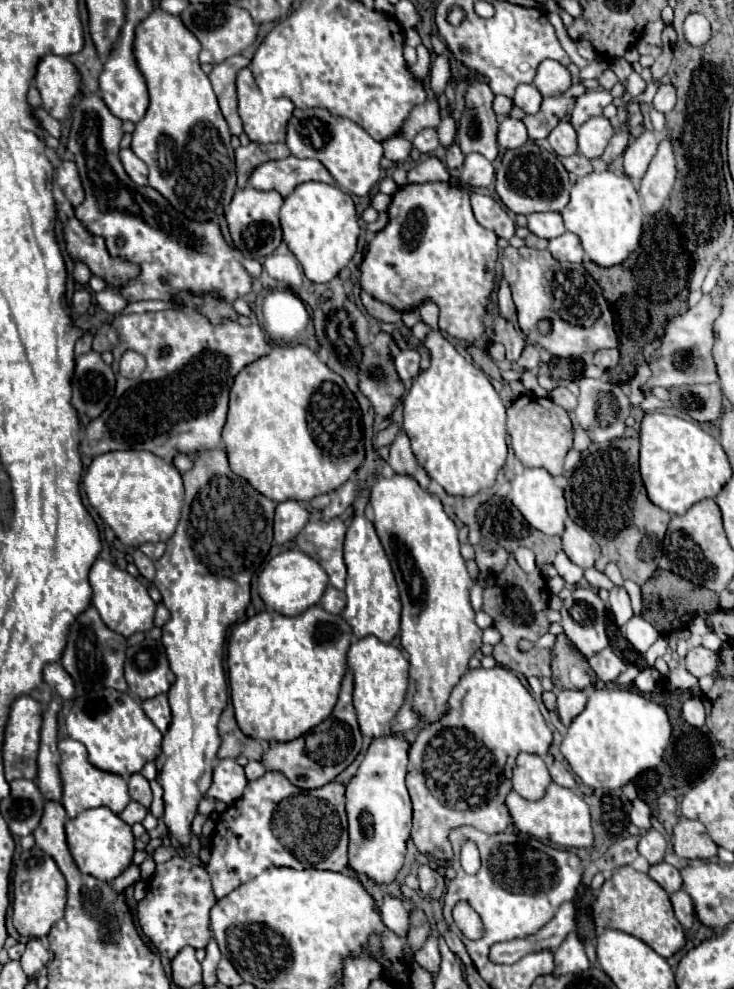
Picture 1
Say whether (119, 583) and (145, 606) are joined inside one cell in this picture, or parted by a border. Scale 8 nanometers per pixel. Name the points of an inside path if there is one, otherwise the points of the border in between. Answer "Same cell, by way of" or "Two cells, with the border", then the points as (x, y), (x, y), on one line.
Same cell, by way of (131, 594)

